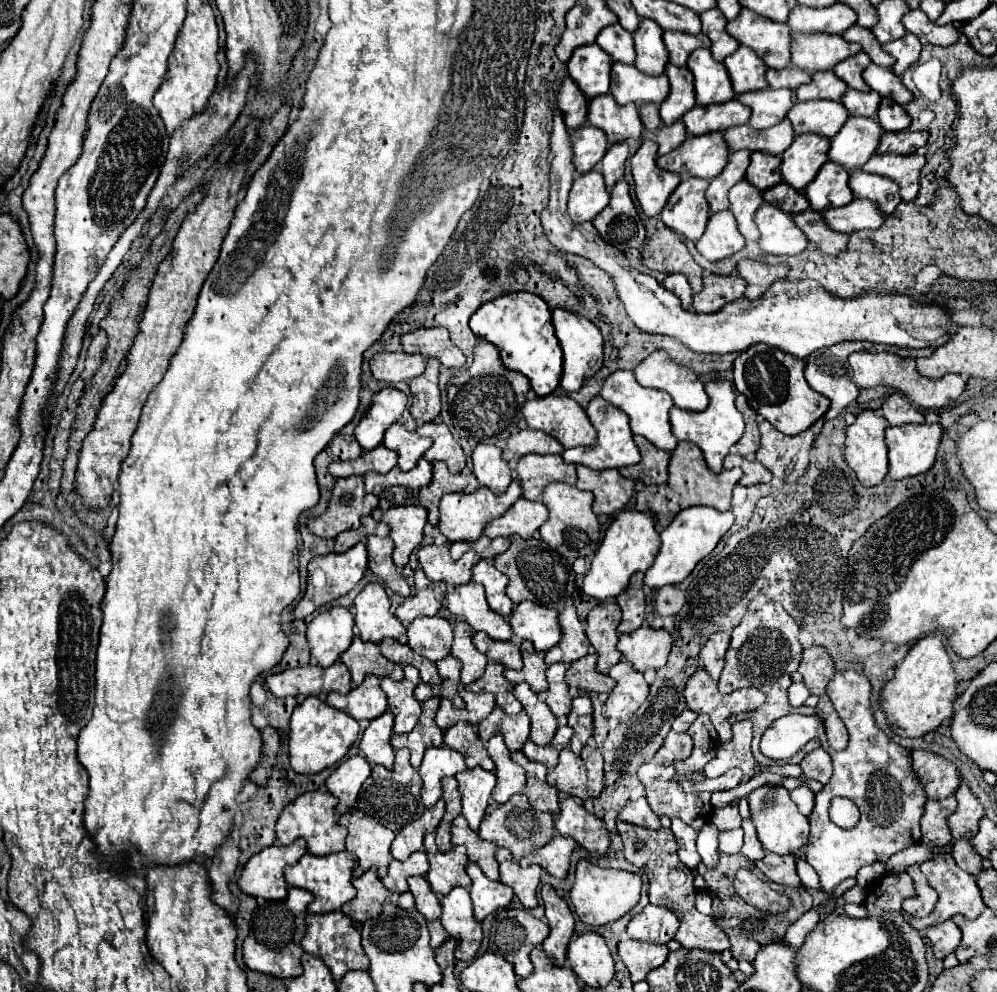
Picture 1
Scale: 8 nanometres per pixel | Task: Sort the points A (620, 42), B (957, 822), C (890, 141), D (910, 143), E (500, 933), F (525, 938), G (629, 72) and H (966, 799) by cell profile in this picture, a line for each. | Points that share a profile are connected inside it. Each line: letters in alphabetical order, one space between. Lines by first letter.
A
B H
C D
E F
G

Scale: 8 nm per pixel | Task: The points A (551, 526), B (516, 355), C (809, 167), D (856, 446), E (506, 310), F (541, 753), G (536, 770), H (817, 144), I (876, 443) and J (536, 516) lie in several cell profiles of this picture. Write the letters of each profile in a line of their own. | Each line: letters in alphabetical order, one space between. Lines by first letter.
A
B E
C H
D I
F
G
J

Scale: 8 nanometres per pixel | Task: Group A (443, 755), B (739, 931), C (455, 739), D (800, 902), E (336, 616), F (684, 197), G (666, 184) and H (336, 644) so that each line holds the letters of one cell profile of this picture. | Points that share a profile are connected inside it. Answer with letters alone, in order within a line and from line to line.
A
B D
C
E H
F
G

